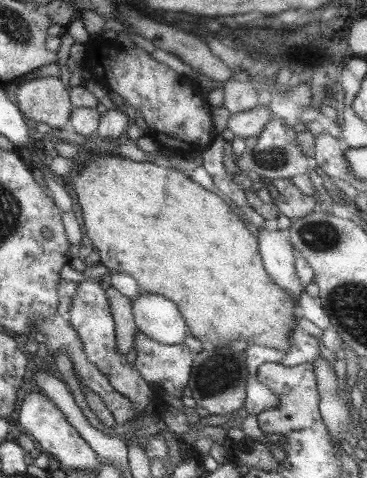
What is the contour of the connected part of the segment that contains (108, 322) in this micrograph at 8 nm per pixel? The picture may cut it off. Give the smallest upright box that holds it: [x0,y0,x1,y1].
[68,279,155,410]

